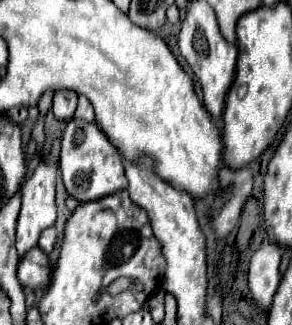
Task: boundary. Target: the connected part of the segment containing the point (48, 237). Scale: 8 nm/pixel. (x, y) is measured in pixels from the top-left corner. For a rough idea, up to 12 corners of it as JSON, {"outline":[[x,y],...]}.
{"outline":[[53,227],[45,229],[39,239],[39,249],[45,253],[53,251],[55,233]]}

